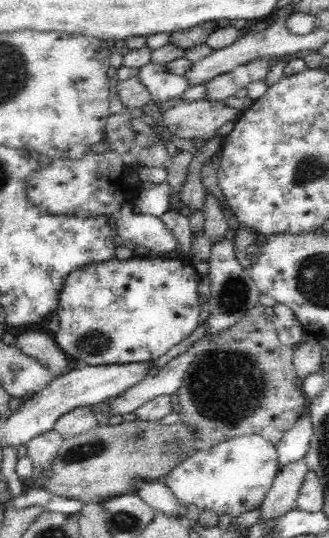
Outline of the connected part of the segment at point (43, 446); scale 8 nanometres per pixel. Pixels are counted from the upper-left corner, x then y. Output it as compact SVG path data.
M55 429L39 434L36 438L29 440L25 447L34 466L34 477L43 475L43 472L52 464L56 453L62 446L65 438Z

